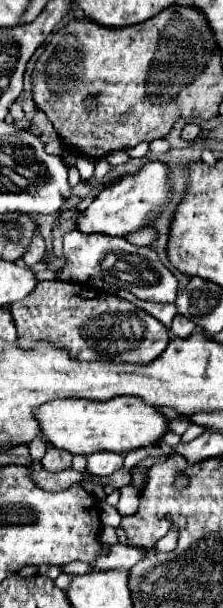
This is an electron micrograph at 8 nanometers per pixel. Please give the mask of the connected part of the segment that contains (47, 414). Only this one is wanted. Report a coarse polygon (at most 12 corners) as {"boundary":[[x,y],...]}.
{"boundary":[[135,397],[55,399],[49,445],[83,455],[159,443],[169,419]]}

